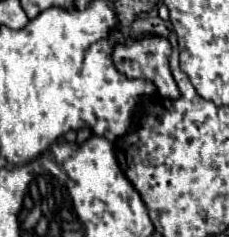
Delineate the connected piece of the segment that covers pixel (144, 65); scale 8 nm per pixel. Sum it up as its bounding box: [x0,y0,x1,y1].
[112,36,180,100]

